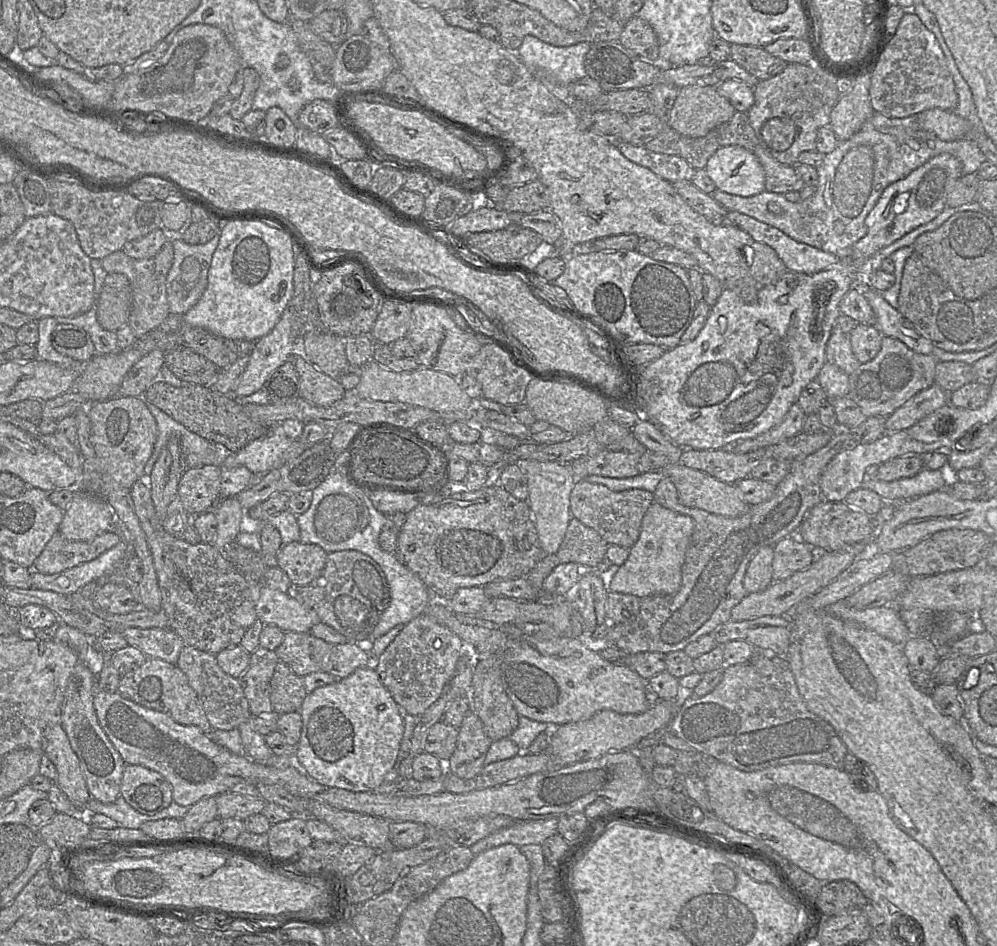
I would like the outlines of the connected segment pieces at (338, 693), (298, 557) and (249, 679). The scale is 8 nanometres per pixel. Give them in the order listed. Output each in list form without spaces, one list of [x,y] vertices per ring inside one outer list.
[[[358,668],[348,677],[308,693],[300,712],[302,731],[295,748],[294,763],[302,766],[310,778],[329,787],[368,792],[375,791],[395,773],[405,724],[400,706],[382,683],[375,668]]]
[[[294,541],[283,545],[275,565],[289,577],[293,587],[309,585],[325,568],[328,553],[316,544]]]
[[[262,647],[250,656],[249,666],[240,679],[252,716],[274,715],[270,683],[278,662],[275,651]]]

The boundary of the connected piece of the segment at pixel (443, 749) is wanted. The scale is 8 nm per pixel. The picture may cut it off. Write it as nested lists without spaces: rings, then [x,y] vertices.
[[[443,720],[438,721],[425,733],[423,751],[448,761],[457,746],[458,729]]]

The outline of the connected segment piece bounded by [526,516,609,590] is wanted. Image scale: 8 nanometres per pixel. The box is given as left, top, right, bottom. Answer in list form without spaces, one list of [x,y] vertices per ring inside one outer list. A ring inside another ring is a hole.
[[[572,516],[558,551],[543,555],[526,578],[535,589],[541,590],[545,578],[561,563],[573,562],[584,570],[595,570],[605,558],[608,546],[598,532]]]

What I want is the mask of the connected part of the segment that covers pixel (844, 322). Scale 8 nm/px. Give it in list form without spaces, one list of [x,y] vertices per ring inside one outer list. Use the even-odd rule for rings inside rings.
[[[841,314],[835,321],[826,344],[826,362],[829,362],[847,375],[853,374],[861,363],[855,357],[851,346],[851,334],[857,322]]]

